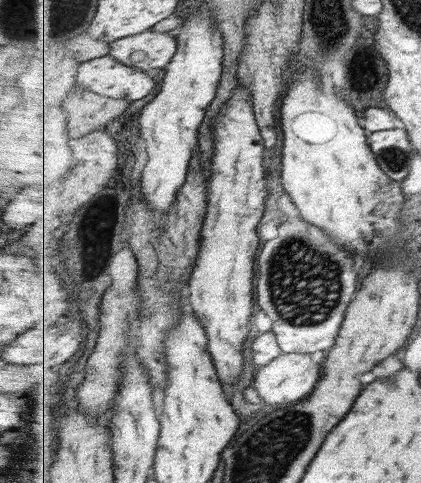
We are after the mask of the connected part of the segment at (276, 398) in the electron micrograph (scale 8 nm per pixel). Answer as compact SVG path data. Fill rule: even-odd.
M285 353L273 362L263 365L253 379L253 387L263 397L263 404L279 407L283 402L297 402L305 399L321 380L323 361L317 362L311 353Z

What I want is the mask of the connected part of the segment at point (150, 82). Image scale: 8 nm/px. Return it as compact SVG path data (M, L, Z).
M111 54L80 63L78 69L78 88L109 98L141 100L157 86L154 73L125 65Z

